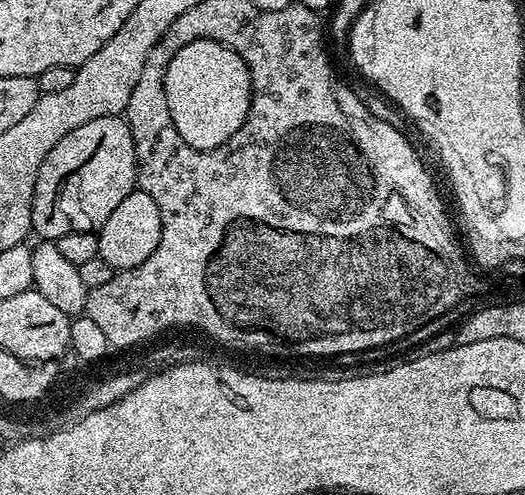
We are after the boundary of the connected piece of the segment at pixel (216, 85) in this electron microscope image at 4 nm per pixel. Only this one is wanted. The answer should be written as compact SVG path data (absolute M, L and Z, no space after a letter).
M195 39L173 56L164 72L165 96L170 117L181 138L194 149L207 151L223 145L243 125L251 109L251 72L233 49L213 39Z

